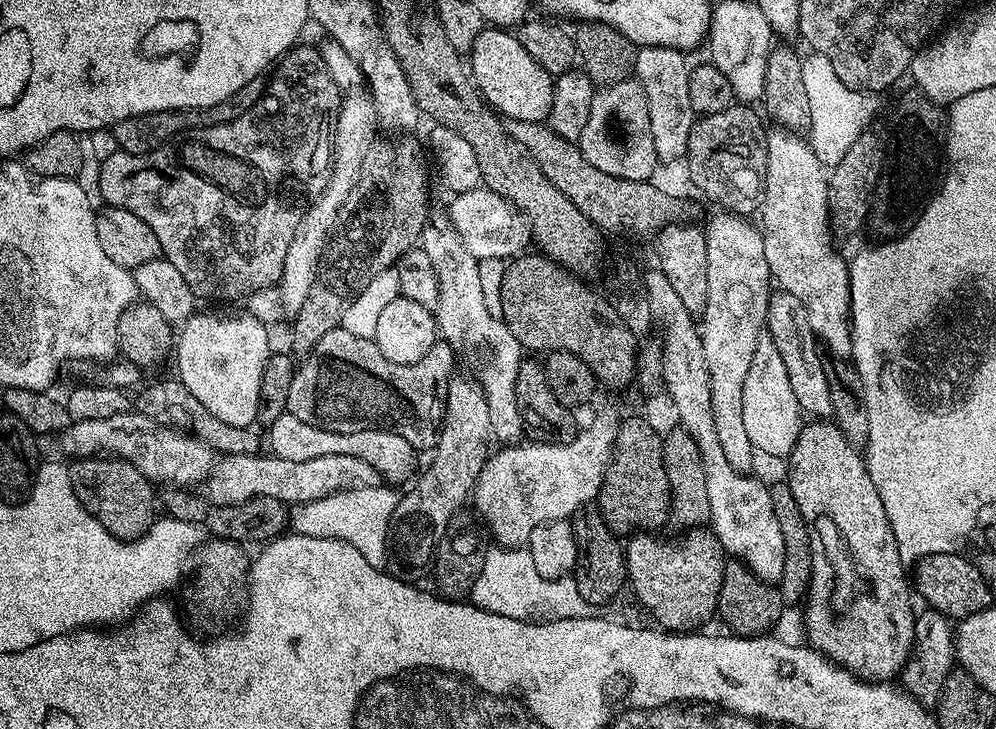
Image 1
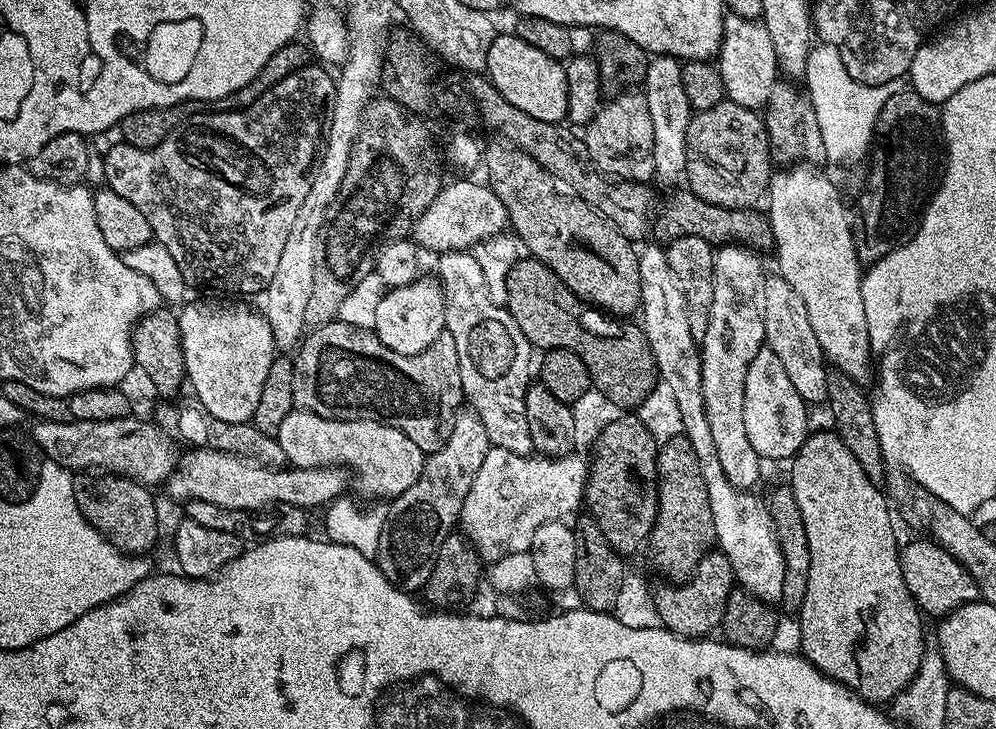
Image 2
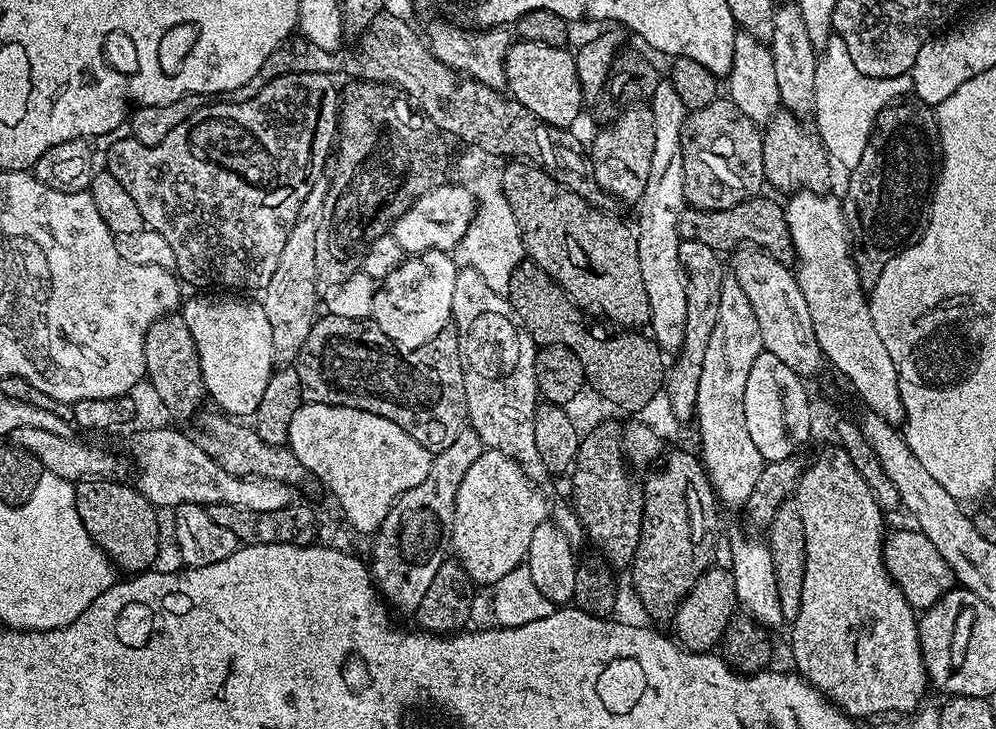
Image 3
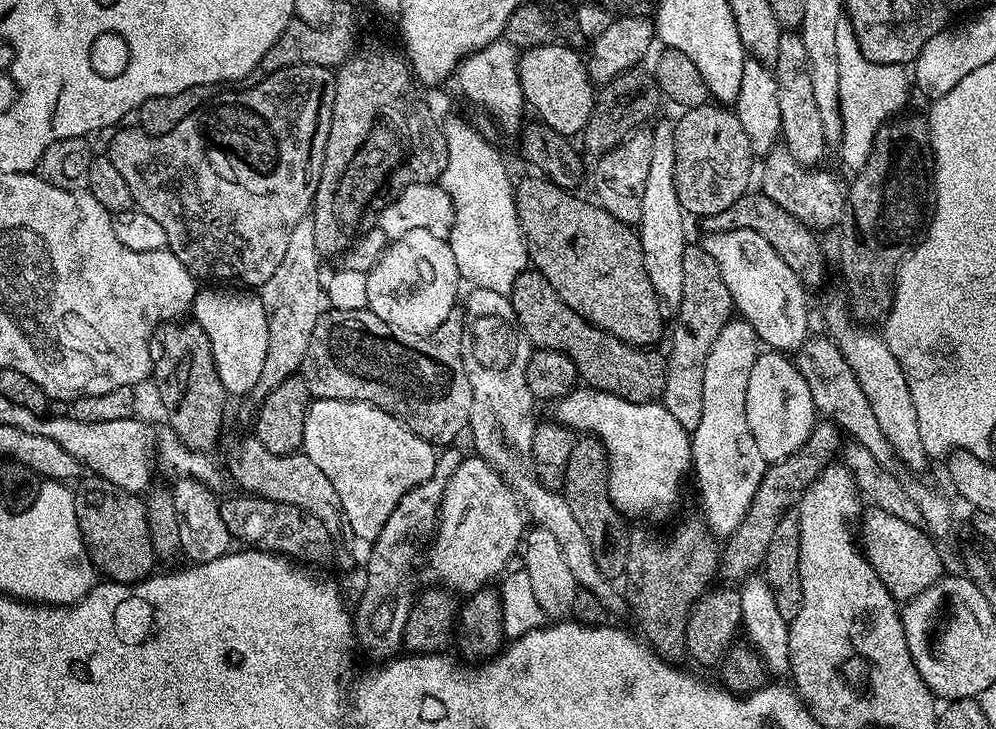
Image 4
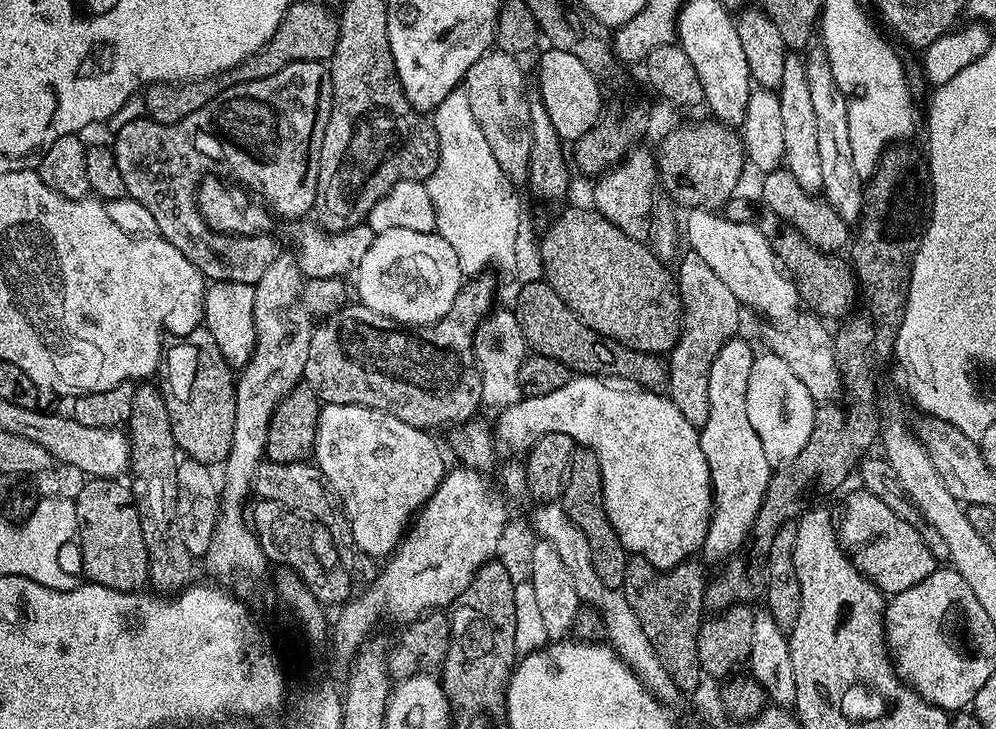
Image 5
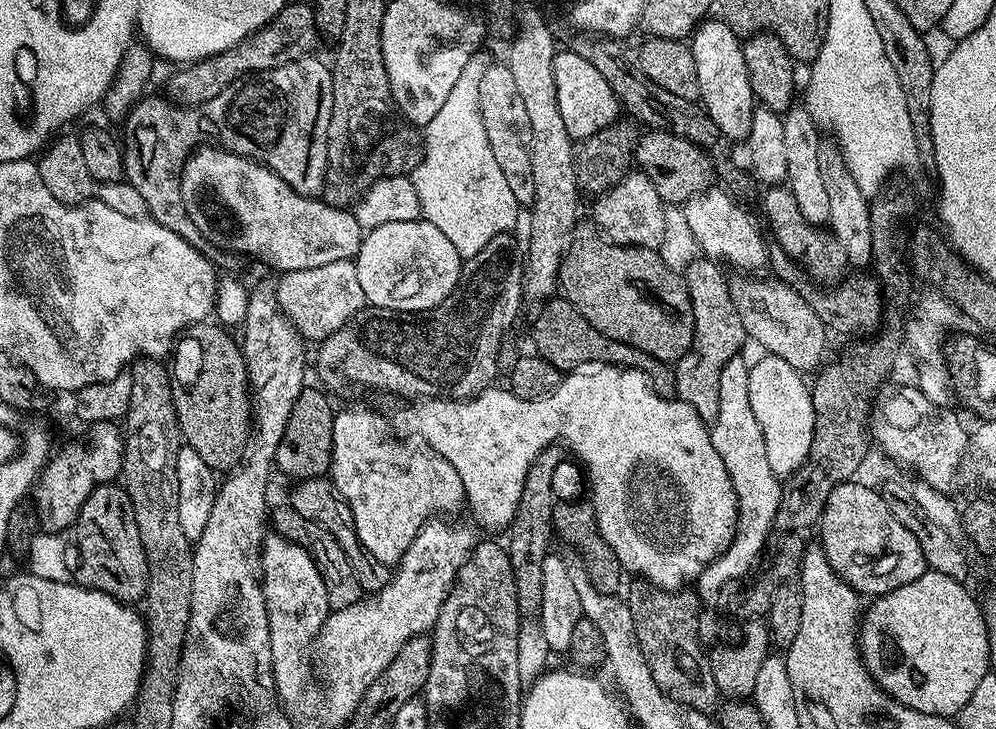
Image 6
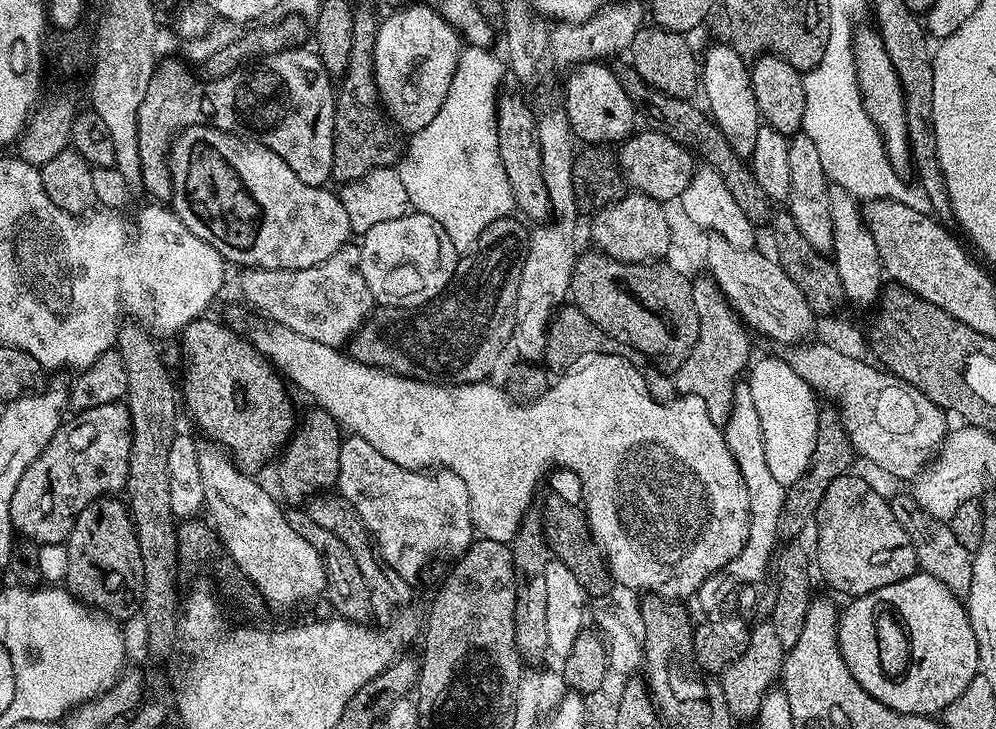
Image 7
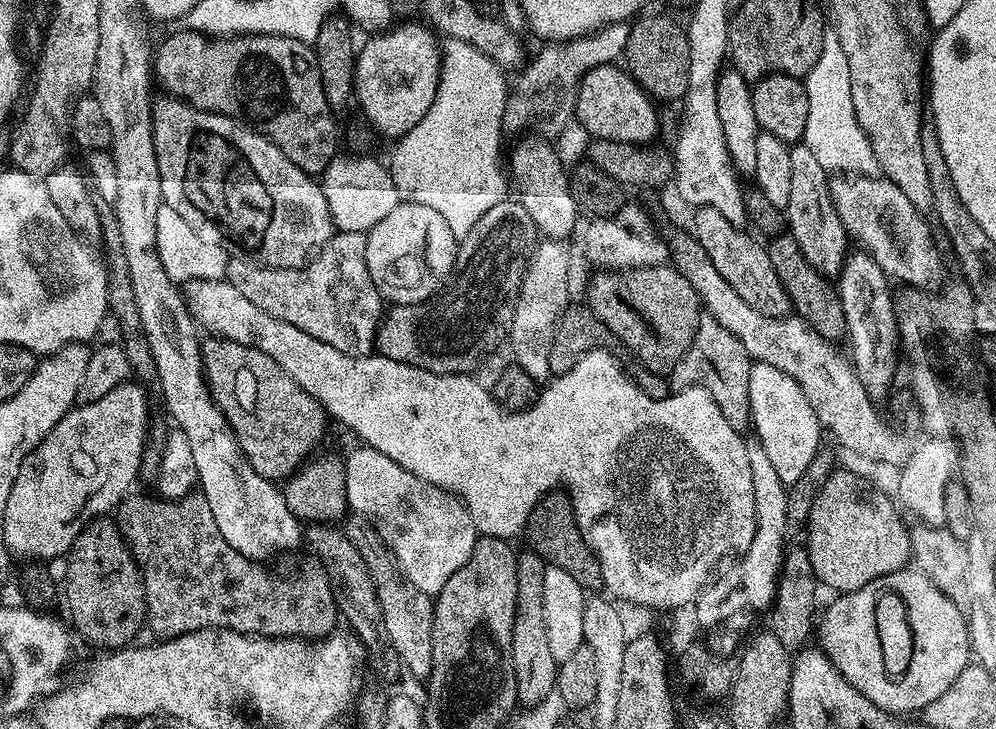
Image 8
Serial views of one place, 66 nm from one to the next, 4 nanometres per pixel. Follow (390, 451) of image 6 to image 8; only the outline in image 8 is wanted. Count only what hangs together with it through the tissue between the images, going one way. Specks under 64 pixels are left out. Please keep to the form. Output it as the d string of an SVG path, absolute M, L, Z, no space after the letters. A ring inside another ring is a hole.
M367 446L356 447L360 448L347 453L344 462L349 509L355 515L371 518L404 577L414 582L422 594L435 598L442 586L450 582L450 574L466 566L476 545L478 533L468 507L445 488L404 472L386 454Z

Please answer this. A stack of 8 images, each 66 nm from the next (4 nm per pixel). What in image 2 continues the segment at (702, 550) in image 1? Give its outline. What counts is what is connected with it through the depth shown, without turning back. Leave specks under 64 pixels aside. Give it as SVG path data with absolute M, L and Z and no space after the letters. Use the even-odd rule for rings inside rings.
M709 550L698 562L696 571L684 581L684 584L676 591L659 592L659 605L654 609L655 615L660 615L659 623L669 632L687 640L711 637L720 627L722 614L726 610L726 598L730 598L734 590L730 562L724 557L723 552Z

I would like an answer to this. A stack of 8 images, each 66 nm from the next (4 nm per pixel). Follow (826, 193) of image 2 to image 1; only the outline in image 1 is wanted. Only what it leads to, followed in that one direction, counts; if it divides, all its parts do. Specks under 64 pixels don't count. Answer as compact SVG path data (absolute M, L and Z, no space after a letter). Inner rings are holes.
M779 126L769 127L766 132L766 147L768 153L766 154L766 174L764 175L764 190L762 199L758 204L758 227L764 245L766 246L766 262L770 266L770 274L773 281L778 285L779 291L789 292L794 294L794 298L798 298L798 302L802 302L806 306L806 318L810 318L810 330L814 330L817 341L831 355L837 358L848 358L852 354L852 311L850 310L850 278L848 277L848 260L845 257L840 257L834 249L828 245L828 236L830 237L830 221L828 218L828 172L823 164L820 163L818 157L815 156L814 150L811 148L809 141L803 135L789 132L787 128Z

